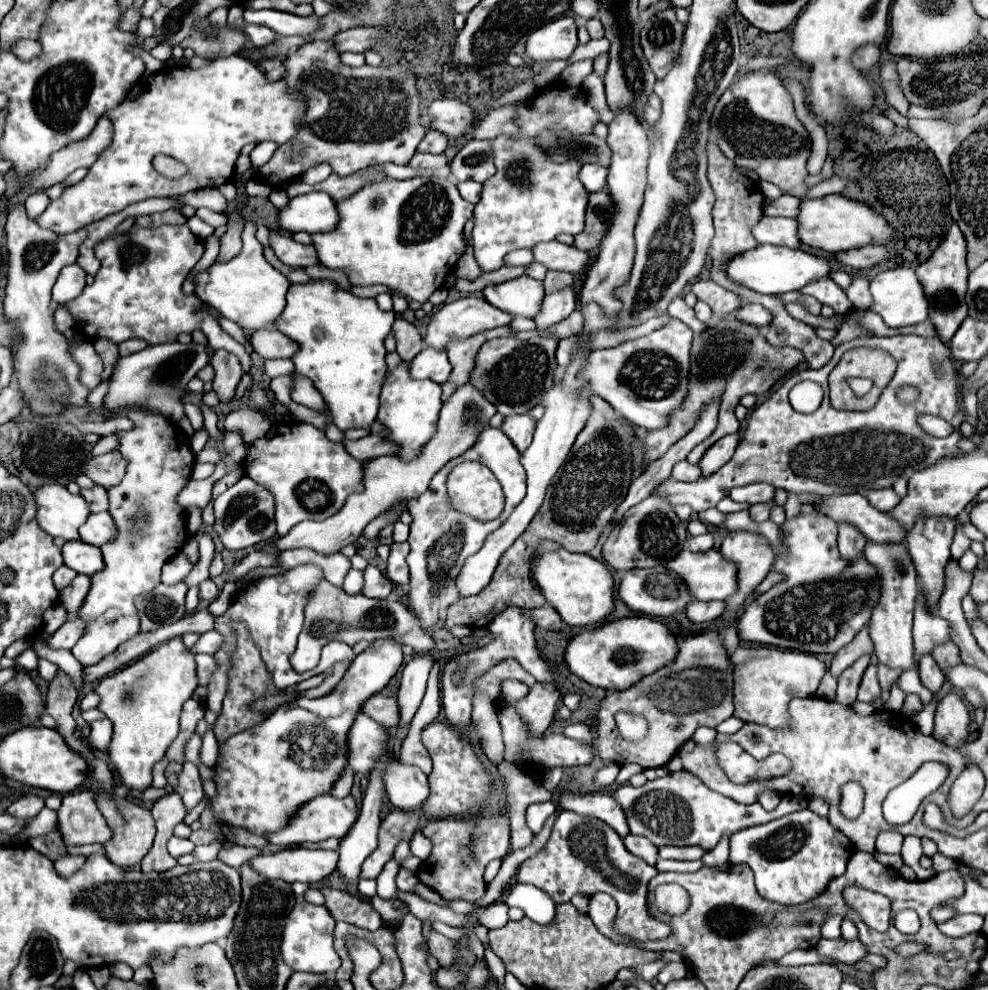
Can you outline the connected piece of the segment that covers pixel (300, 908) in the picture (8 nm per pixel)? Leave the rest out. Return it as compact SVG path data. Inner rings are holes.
M299 902L287 920L287 928L283 928L283 962L289 964L293 972L335 972L341 966L341 958L333 948L333 930L335 918L327 912L325 906L315 906L309 902Z

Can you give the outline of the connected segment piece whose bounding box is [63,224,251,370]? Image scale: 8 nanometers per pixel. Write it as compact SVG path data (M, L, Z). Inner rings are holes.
M185 224L183 226L159 226L159 228L131 228L129 234L125 236L115 234L113 238L105 240L103 244L95 248L95 254L101 260L101 268L95 274L95 284L85 286L81 296L67 302L63 308L69 310L81 334L85 334L87 338L107 338L115 344L129 340L129 338L141 338L149 344L165 344L169 340L177 340L181 332L191 334L193 330L201 330L209 338L209 346L213 350L225 348L233 352L235 356L239 356L245 370L249 370L251 360L245 348L239 342L235 342L227 332L223 332L217 318L203 310L203 302L195 294L187 296L181 290L189 270L203 256L203 250L205 250L205 242L193 236Z

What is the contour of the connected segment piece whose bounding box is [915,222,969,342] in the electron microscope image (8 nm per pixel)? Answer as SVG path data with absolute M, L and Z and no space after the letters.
M953 222L947 232L943 242L937 246L937 250L927 258L927 262L919 264L915 268L925 292L929 294L929 302L931 302L931 310L929 310L929 318L937 328L937 334L943 342L949 342L953 338L953 334L957 332L957 328L961 326L961 322L967 318L967 304L965 304L965 292L967 292L967 264L965 264L965 238L959 230L959 226Z

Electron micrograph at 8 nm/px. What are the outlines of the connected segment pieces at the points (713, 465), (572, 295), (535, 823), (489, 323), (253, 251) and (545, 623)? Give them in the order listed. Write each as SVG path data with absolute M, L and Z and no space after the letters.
M729 434L729 436L725 436L725 438L717 440L717 442L705 452L705 456L703 456L701 462L699 462L699 468L701 468L703 476L711 476L711 474L717 472L723 464L727 464L727 462L731 460L731 456L733 456L737 444L739 444L739 434Z
M565 286L557 292L545 296L539 316L535 318L539 328L549 328L561 320L565 320L577 308L577 292L575 286Z
M543 802L543 804L531 804L527 808L527 826L531 828L531 832L539 832L543 828L543 822L547 820L547 816L555 814L555 804L553 802Z
M470 295L464 297L455 302L449 302L449 304L443 304L443 308L439 308L431 318L429 318L429 324L427 324L427 338L425 338L425 344L435 348L435 350L447 350L447 344L451 340L463 340L463 338L469 338L469 336L475 336L483 330L489 330L489 328L497 328L497 326L507 326L511 324L511 314L495 308L493 304L489 304L484 297L476 297Z
M245 222L239 256L225 264L213 264L195 278L195 294L203 302L211 302L211 306L217 308L225 318L237 322L249 332L273 326L285 308L285 294L291 286L291 282L265 260L263 246L255 238L255 228L255 222Z
M541 606L541 608L533 608L527 612L535 622L537 626L545 628L545 630L561 630L563 628L563 620L561 616L555 612L555 608L551 606Z

